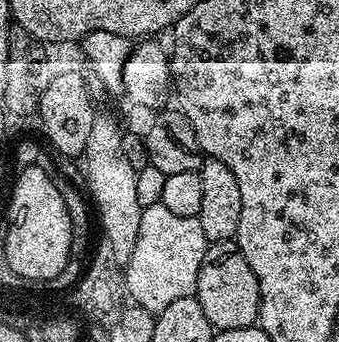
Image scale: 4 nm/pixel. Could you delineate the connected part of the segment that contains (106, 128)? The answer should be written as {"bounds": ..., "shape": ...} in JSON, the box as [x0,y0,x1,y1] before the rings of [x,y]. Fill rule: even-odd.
{"bounds":[84,116,143,267],"shape":[[[95,116],[92,135],[88,135],[84,162],[86,161],[86,185],[89,200],[96,210],[96,221],[102,224],[101,236],[112,243],[117,262],[125,267],[132,259],[132,251],[139,238],[140,219],[143,205],[136,199],[136,175],[128,158],[124,155],[122,144],[123,127],[110,117]],[[90,188],[90,193],[89,189]],[[94,200],[94,201],[93,201]],[[98,208],[98,209],[97,209]]]}

